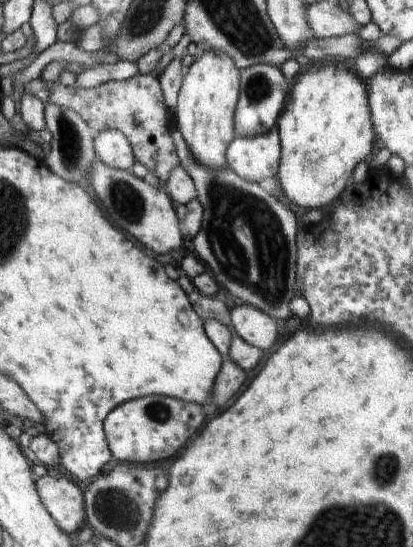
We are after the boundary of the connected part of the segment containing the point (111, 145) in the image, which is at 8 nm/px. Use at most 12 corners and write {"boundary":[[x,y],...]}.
{"boundary":[[116,129],[94,135],[99,161],[132,172],[136,163],[126,136]]}

